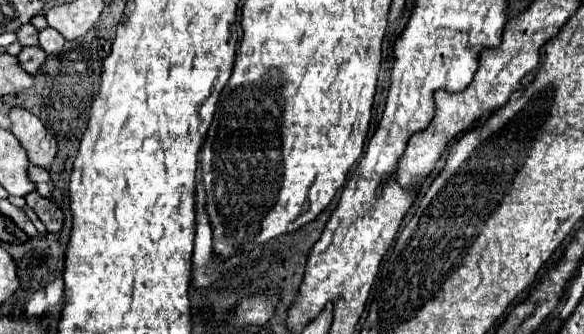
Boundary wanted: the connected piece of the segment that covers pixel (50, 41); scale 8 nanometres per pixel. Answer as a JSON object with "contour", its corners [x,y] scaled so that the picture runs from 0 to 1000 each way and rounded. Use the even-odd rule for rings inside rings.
{"contour":[[[80,81],[80,87],[67,93],[67,141],[70,141],[77,159],[84,159],[84,165],[94,159],[94,153],[101,153],[101,147],[108,141],[108,129],[111,129],[108,105],[98,99],[94,87]]]}

